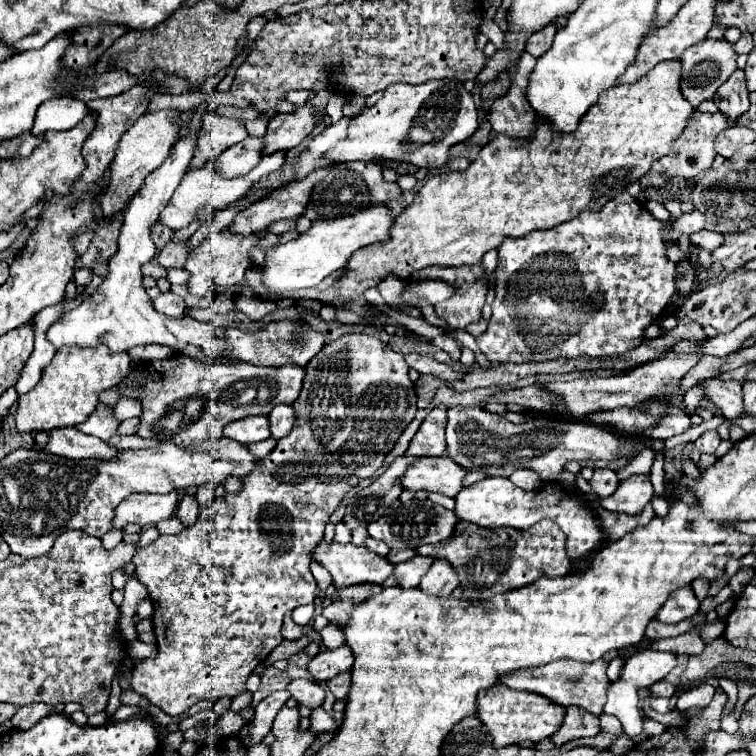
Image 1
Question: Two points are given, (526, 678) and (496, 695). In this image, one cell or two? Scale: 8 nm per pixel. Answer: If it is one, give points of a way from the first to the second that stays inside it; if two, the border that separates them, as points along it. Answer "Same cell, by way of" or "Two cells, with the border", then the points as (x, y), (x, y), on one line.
Two cells, with the border (499, 682), (502, 682), (503, 686), (511, 687), (513, 690), (536, 692), (538, 695), (543, 695), (554, 703), (567, 708)

